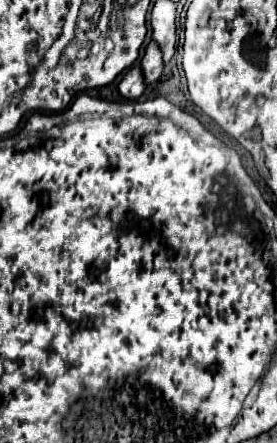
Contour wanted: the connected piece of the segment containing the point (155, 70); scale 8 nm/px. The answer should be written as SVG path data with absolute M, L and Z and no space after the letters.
M150 42L146 46L146 52L144 52L142 60L140 60L140 68L142 68L142 74L144 74L144 82L146 84L154 84L160 78L160 74L162 74L162 66L164 64L162 64L160 50L158 50L156 42Z

